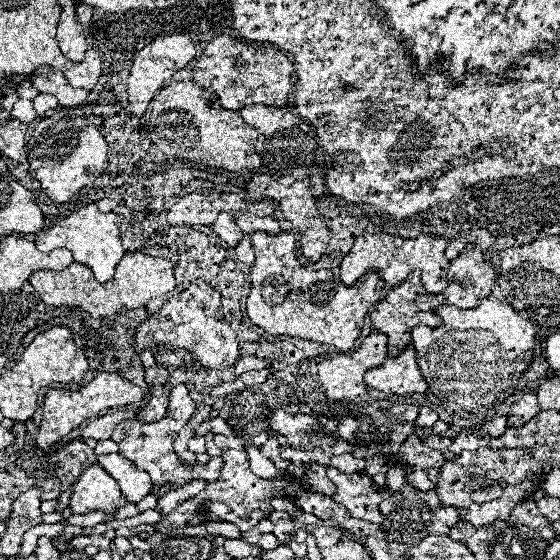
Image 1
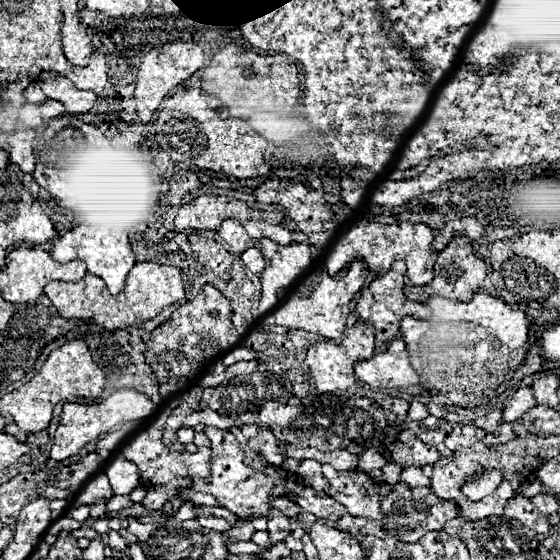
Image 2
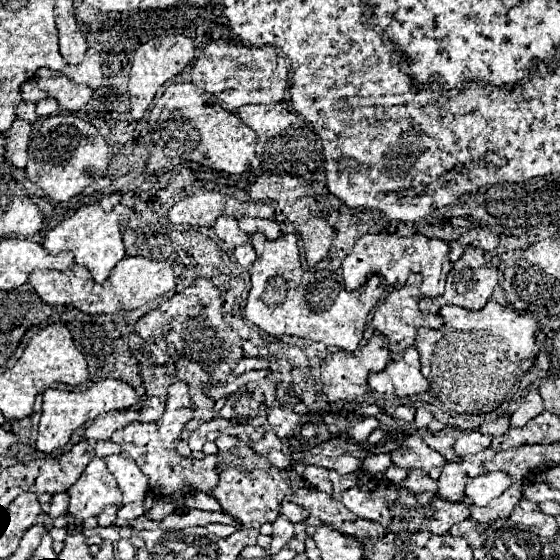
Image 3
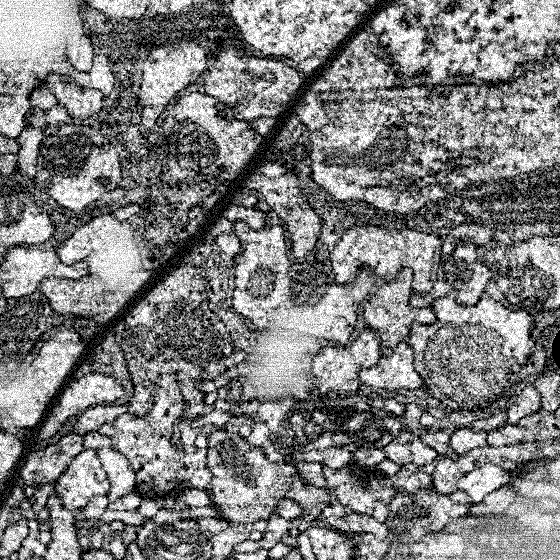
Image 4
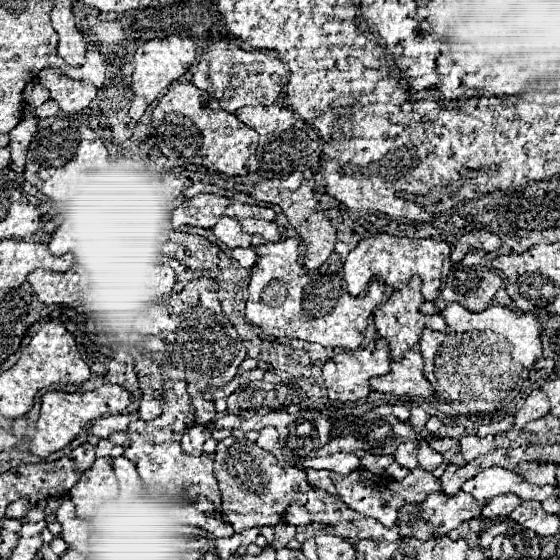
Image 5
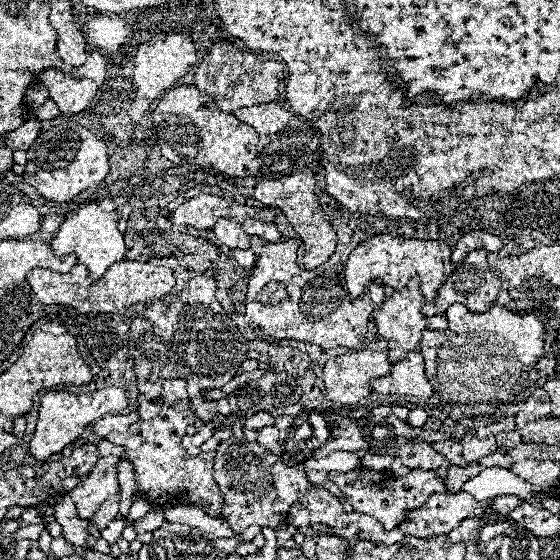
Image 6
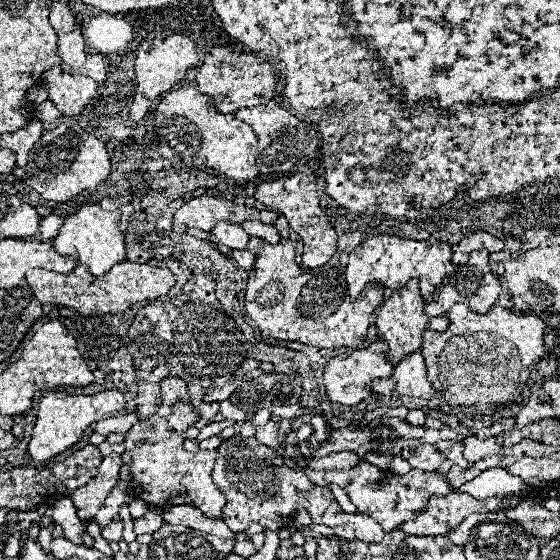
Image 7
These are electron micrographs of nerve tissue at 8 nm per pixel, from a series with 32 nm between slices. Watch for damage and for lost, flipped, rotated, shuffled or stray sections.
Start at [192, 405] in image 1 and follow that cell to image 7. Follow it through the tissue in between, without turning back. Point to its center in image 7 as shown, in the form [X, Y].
[164, 474]

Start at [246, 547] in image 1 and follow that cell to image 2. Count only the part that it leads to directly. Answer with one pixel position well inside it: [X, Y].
[241, 547]

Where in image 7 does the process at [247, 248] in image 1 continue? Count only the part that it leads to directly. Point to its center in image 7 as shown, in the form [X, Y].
[245, 259]

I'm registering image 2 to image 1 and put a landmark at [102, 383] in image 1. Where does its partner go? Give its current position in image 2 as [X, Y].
[119, 396]

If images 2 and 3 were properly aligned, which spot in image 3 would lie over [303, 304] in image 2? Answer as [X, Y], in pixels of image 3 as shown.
[318, 316]

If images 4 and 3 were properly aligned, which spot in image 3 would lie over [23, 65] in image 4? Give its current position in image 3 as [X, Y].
[16, 60]

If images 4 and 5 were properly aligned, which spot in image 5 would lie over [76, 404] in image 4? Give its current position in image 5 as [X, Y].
[88, 413]

